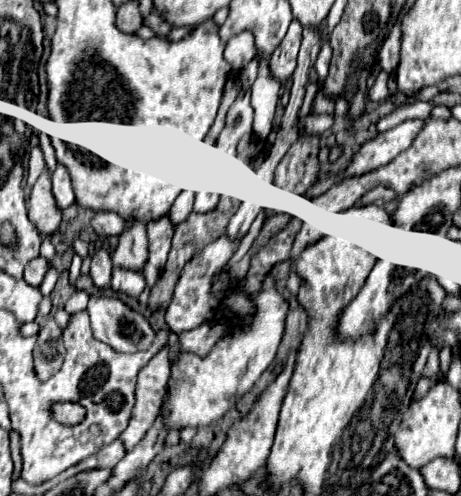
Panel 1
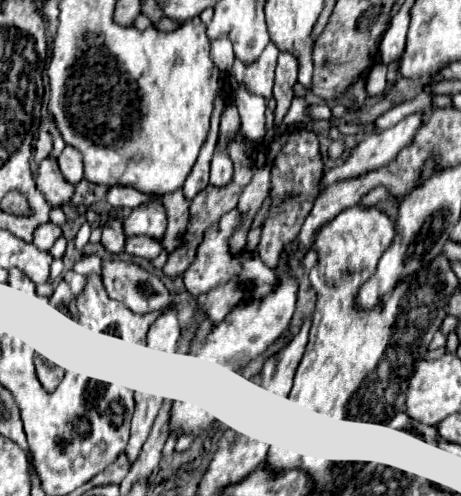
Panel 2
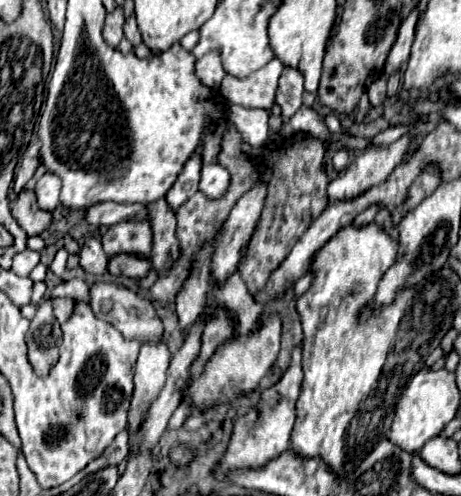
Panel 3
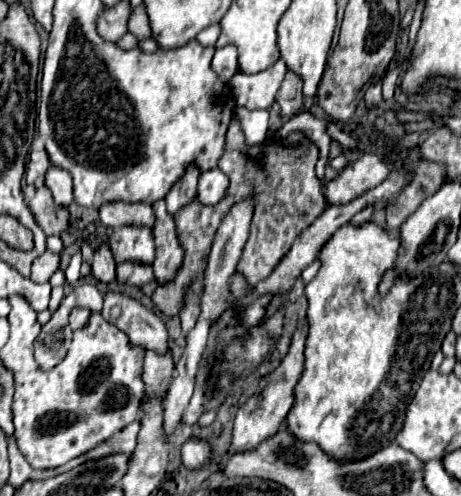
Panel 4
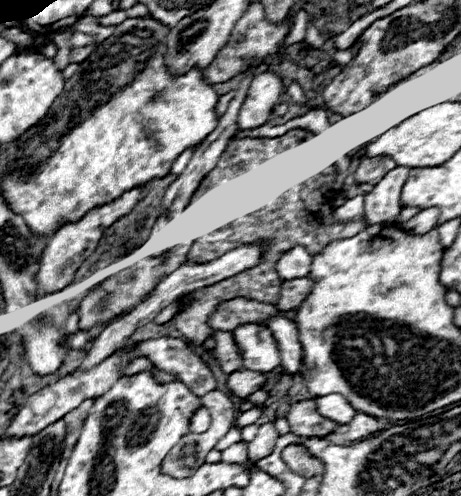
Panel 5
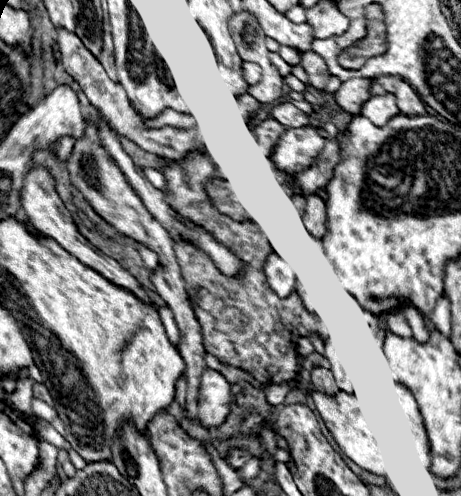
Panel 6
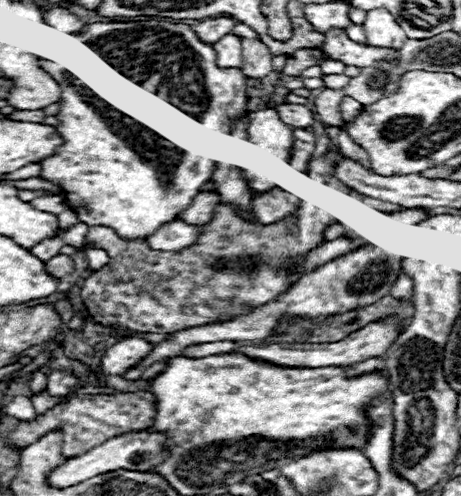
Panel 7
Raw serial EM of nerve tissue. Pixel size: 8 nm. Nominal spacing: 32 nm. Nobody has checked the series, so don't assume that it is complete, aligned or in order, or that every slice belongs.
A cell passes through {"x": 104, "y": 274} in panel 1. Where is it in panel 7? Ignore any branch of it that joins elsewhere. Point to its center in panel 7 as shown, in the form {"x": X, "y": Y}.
{"x": 295, "y": 115}

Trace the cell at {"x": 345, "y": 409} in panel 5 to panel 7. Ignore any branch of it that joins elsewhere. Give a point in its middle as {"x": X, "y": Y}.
{"x": 229, "y": 53}

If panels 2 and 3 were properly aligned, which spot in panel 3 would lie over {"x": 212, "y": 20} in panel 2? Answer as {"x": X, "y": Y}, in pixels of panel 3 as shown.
{"x": 195, "y": 44}

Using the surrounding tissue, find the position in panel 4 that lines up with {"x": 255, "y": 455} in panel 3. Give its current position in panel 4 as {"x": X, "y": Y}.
{"x": 251, "y": 441}

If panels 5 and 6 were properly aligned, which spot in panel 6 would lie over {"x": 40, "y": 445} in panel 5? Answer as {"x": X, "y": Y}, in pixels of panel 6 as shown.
{"x": 83, "y": 25}

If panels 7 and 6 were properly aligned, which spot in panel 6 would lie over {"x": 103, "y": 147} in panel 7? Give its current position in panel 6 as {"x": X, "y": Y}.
{"x": 415, "y": 236}

